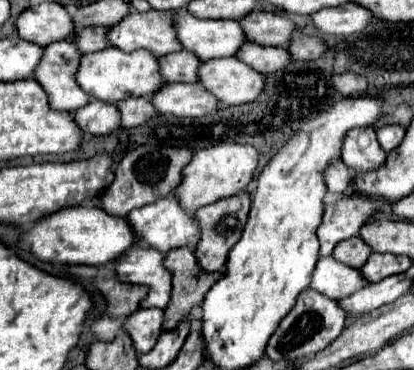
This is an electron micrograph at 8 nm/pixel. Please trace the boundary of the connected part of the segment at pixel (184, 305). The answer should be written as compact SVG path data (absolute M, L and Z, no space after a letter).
M186 247L166 253L164 267L172 275L172 293L170 303L164 311L162 329L174 329L174 325L178 325L178 321L186 313L192 313L192 309L202 303L208 285L212 285L222 275L206 275L204 271L200 271L196 265L194 251Z

